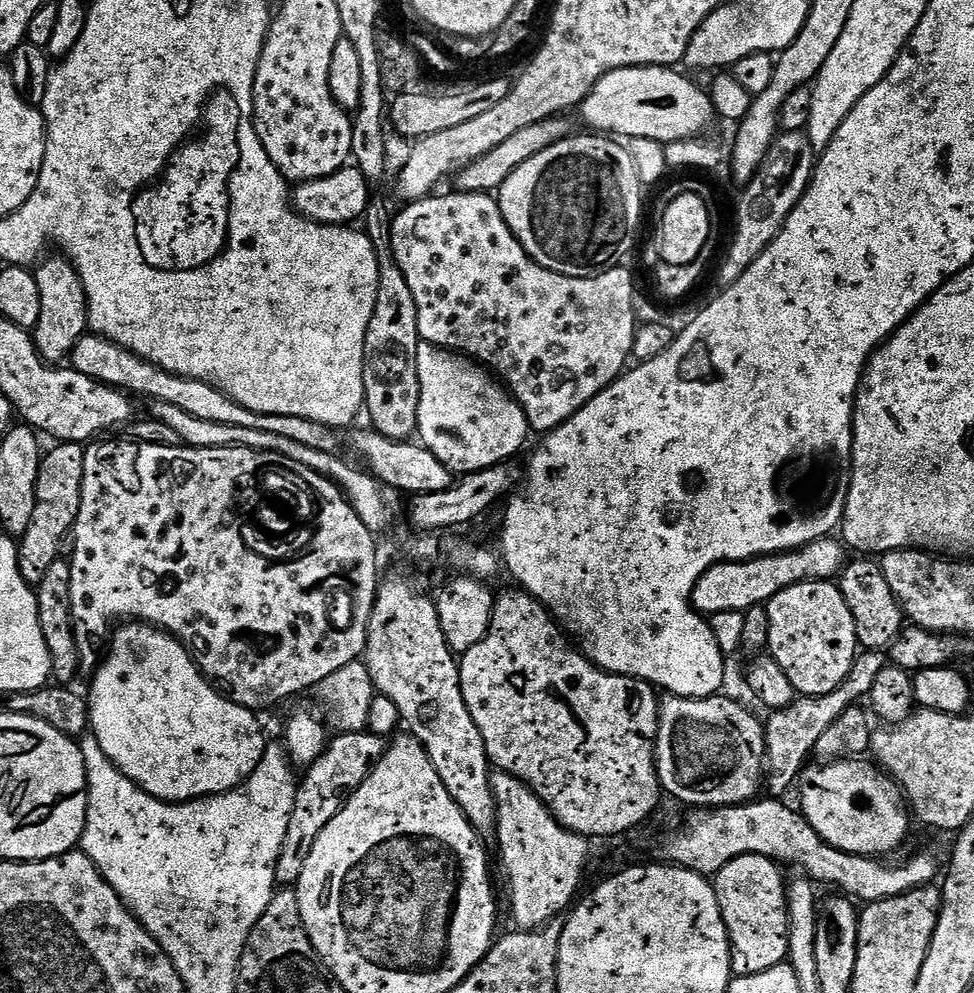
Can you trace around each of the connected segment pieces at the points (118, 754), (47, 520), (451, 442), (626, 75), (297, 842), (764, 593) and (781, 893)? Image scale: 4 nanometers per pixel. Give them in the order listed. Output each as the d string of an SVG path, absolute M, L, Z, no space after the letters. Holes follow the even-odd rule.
M124 622L111 633L112 645L108 648L108 657L99 661L100 669L92 680L92 693L87 693L88 718L90 730L98 738L98 746L110 758L110 762L126 778L130 778L142 791L159 800L166 800L170 804L184 804L188 800L202 800L210 796L221 796L223 792L231 792L233 788L239 788L264 757L266 741L260 733L260 724L256 721L257 713L250 708L243 708L235 700L227 695L215 692L213 685L209 683L203 672L196 666L191 652L180 643L176 637L164 631L162 628L154 628L151 624L143 622Z
M60 442L52 453L40 461L40 473L36 479L36 498L39 503L32 520L18 544L20 573L29 584L36 586L44 573L61 555L60 539L67 537L76 522L76 511L80 509L80 487L84 477L85 449L79 444Z
M421 342L416 369L420 379L416 418L419 443L453 474L503 465L527 442L530 425L522 406L483 364L448 348Z
M650 66L649 68L619 68L618 70L614 70L613 72L607 72L607 74L602 79L600 79L600 81L598 81L594 87L589 88L588 95L585 96L584 100L581 101L581 103L578 105L578 113L580 112L581 118L584 119L585 122L588 123L590 127L592 127L589 129L591 129L593 133L611 134L613 137L616 137L616 138L654 138L656 141L659 142L659 144L668 145L670 143L674 143L676 140L690 140L690 139L699 137L701 134L704 134L704 133L699 133L699 132L706 131L707 128L710 127L712 124L712 118L714 119L712 97L711 95L709 95L707 91L705 91L705 89L700 88L696 82L693 82L691 79L690 81L688 81L687 78L684 77L682 73L676 72L676 71L680 71L680 70L677 70L675 67L672 67L672 66L669 66L667 68L659 68L658 66Z
M365 730L356 733L339 733L337 740L327 745L320 756L307 765L308 772L299 781L292 817L286 830L284 848L276 863L276 883L280 886L295 885L304 869L304 857L316 840L316 835L340 812L342 801L351 796L368 777L373 764L384 755L386 740L383 735ZM341 799L341 800L340 800Z
M825 538L810 542L793 552L777 552L774 556L755 556L753 560L725 560L705 570L692 588L692 606L701 617L720 616L723 612L744 614L748 608L767 605L783 588L804 584L807 580L831 581L846 563L846 548L839 539Z
M739 856L726 862L714 877L718 906L732 944L732 970L736 976L762 974L762 970L770 970L788 960L788 898L786 879L779 871L777 862L764 856Z

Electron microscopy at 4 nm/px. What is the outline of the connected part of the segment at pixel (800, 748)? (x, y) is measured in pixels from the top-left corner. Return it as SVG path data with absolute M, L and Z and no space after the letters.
M866 650L858 657L847 679L828 695L800 696L786 708L775 709L765 721L765 759L767 760L770 780L766 786L773 791L773 795L780 796L786 787L801 775L806 758L815 751L818 738L829 729L847 708L853 707L862 697L867 697L871 689L869 678L875 671L882 670L889 665L887 653L882 650Z

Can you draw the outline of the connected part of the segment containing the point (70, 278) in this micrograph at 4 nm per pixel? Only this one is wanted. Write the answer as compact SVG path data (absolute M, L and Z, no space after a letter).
M55 254L47 260L41 259L35 265L34 275L38 282L38 322L34 329L36 353L49 365L56 366L67 361L72 348L89 331L88 299L80 281L80 275L63 255Z

